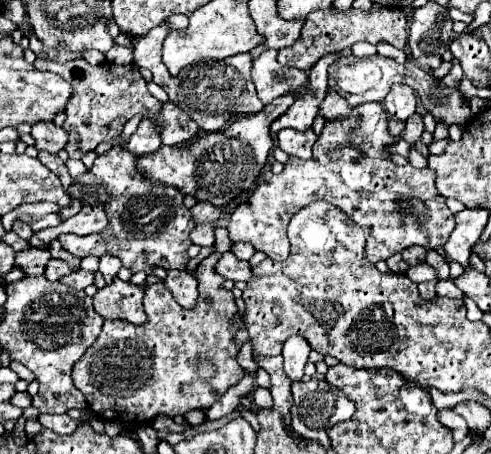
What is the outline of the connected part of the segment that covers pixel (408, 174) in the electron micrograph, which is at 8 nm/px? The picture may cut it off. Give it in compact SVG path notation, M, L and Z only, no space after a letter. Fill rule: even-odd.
M379 102L361 104L351 112L351 116L327 122L317 142L313 144L311 160L305 162L299 158L289 158L281 174L273 174L269 168L263 170L257 188L251 190L247 200L243 200L231 214L231 220L227 226L229 238L233 242L249 242L255 246L255 250L265 252L273 260L285 260L289 256L289 240L285 232L287 232L287 224L291 216L315 200L325 200L329 204L335 204L339 210L343 210L353 222L357 222L365 230L365 236L367 236L365 254L369 256L371 264L375 264L377 260L387 260L391 254L401 252L403 248L413 246L413 244L423 246L427 250L443 246L447 242L447 236L451 234L451 228L455 226L455 218L453 218L453 212L445 204L447 198L439 196L439 190L435 188L435 172L431 172L429 168L417 170L413 166L395 166L389 160L389 152L385 150L385 146L389 144L395 144L395 140L389 136L387 112ZM397 198L421 198L429 208L427 222L415 220L415 216L399 210L395 206Z

